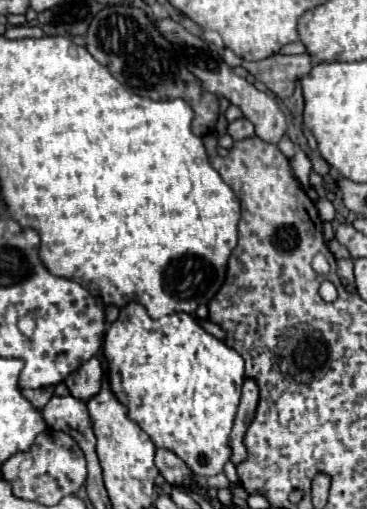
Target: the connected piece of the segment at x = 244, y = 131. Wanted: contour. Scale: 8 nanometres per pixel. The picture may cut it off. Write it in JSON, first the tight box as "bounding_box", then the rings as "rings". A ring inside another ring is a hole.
{"bounding_box":[228,117,254,141],"rings":[[[242,117],[242,119],[236,119],[228,125],[228,133],[232,135],[232,139],[240,141],[240,139],[246,139],[246,137],[254,135],[254,125],[246,117]]]}

